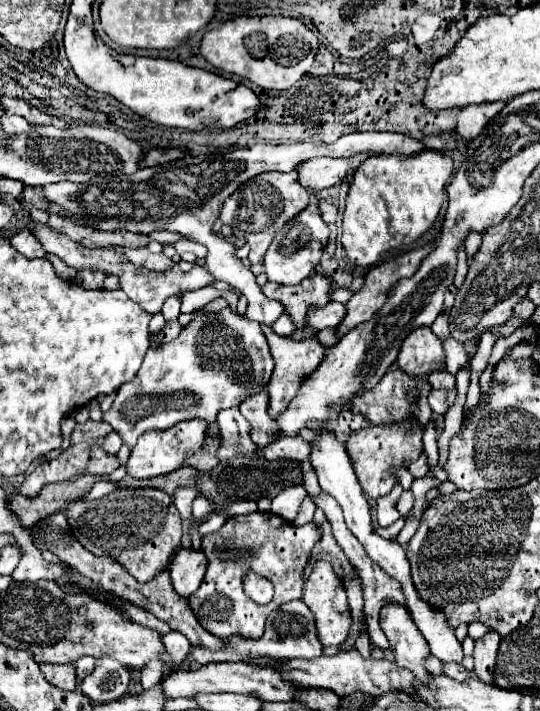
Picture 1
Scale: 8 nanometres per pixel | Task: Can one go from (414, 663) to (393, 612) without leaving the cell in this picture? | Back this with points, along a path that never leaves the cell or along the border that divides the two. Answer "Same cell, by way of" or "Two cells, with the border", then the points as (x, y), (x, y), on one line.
Same cell, by way of (416, 649)

